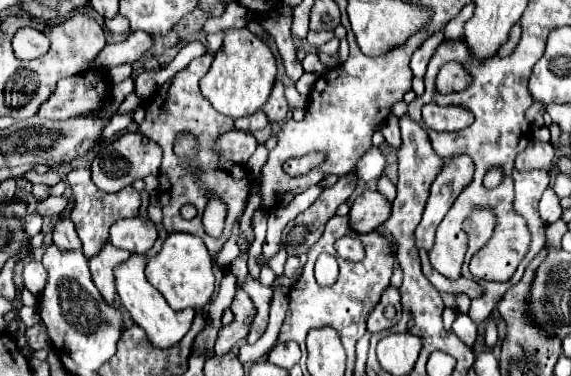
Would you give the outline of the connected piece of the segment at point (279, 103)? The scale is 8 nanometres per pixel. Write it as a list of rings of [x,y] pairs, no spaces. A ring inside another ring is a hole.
[[[277,81],[273,85],[273,91],[267,99],[267,103],[263,105],[263,113],[267,115],[267,119],[271,123],[281,123],[287,119],[287,113],[289,113],[289,105],[287,105],[287,99],[283,95],[283,83]]]

